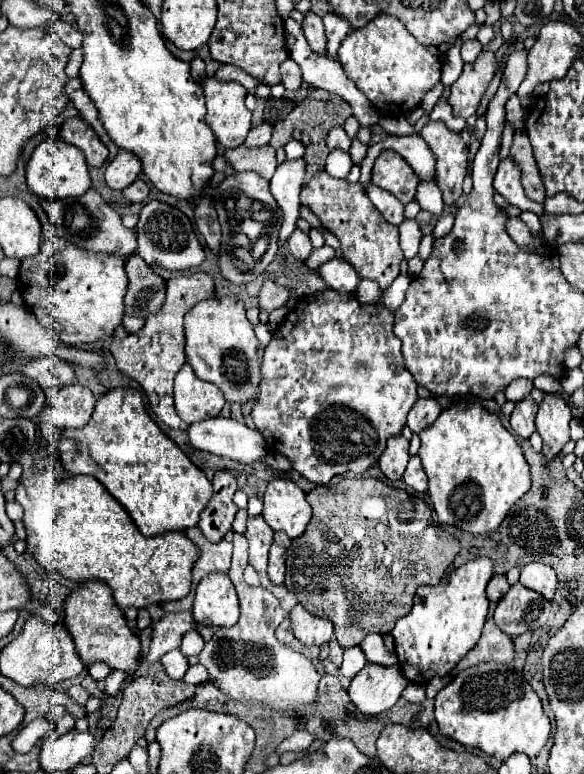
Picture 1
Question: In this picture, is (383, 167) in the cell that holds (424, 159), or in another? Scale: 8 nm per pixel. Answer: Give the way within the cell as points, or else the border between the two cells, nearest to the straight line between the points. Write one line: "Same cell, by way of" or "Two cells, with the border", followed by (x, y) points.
Two cells, with the border (371, 181), (371, 171), (376, 158), (380, 156), (382, 150), (393, 150), (410, 164), (412, 170), (419, 178), (419, 183)

